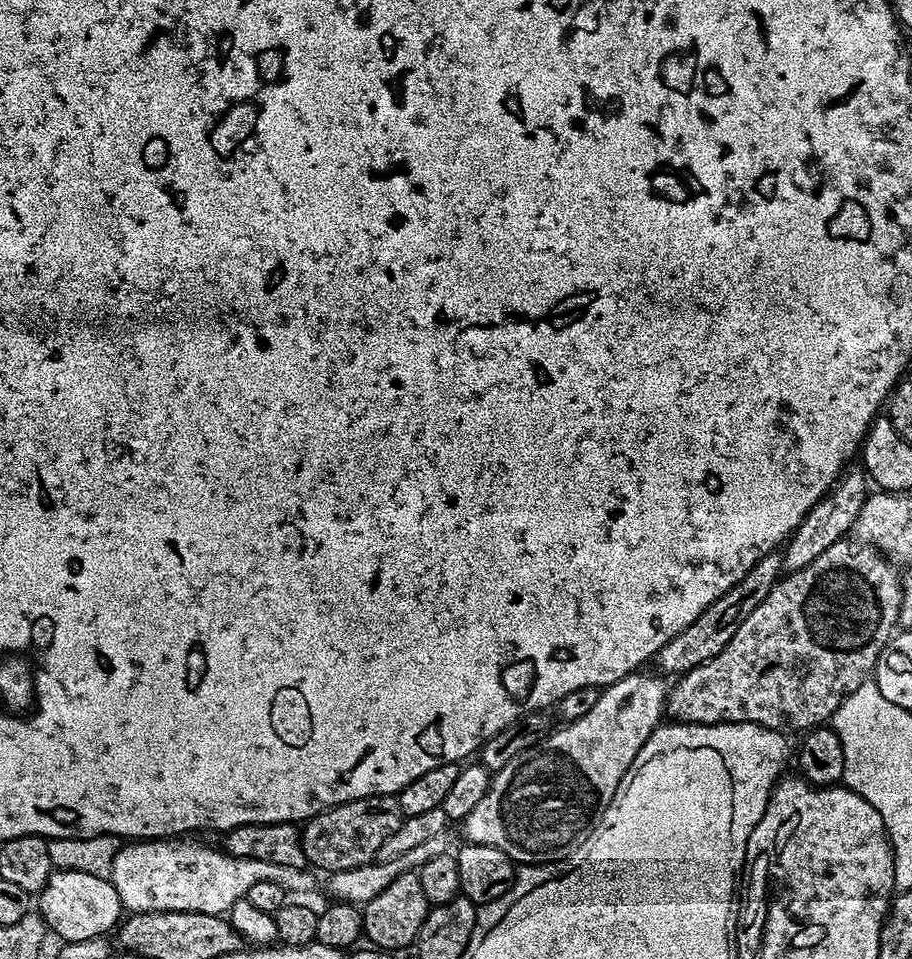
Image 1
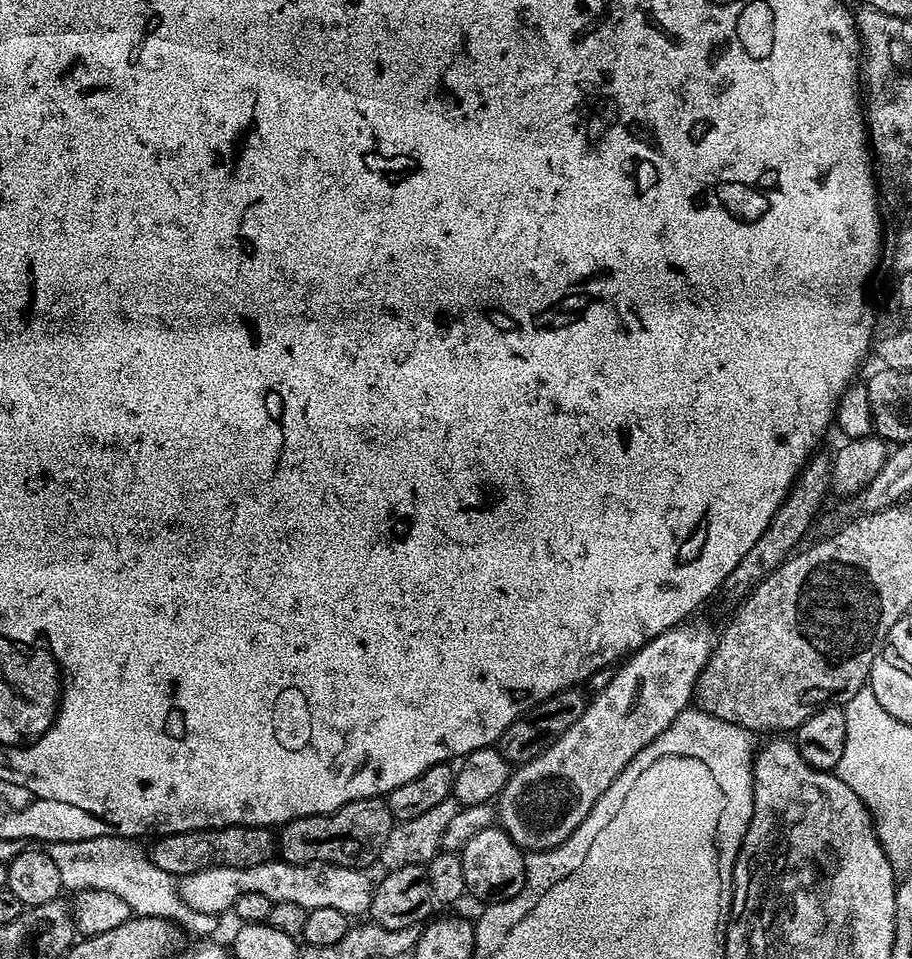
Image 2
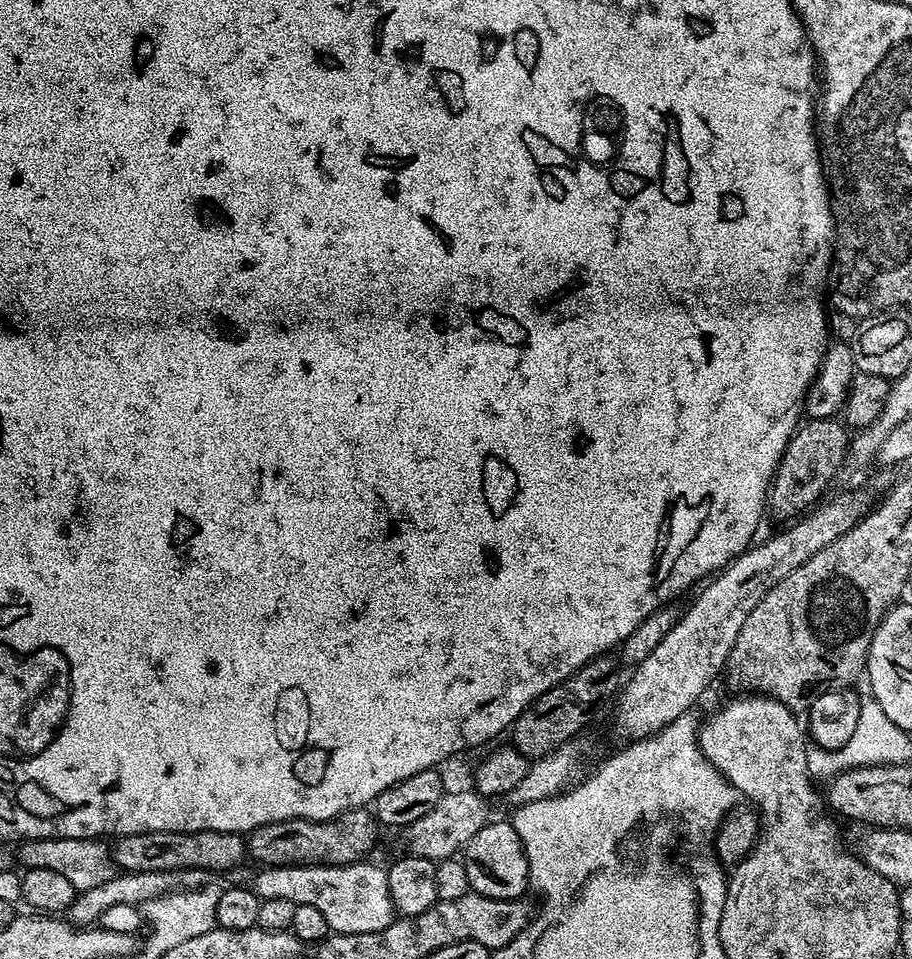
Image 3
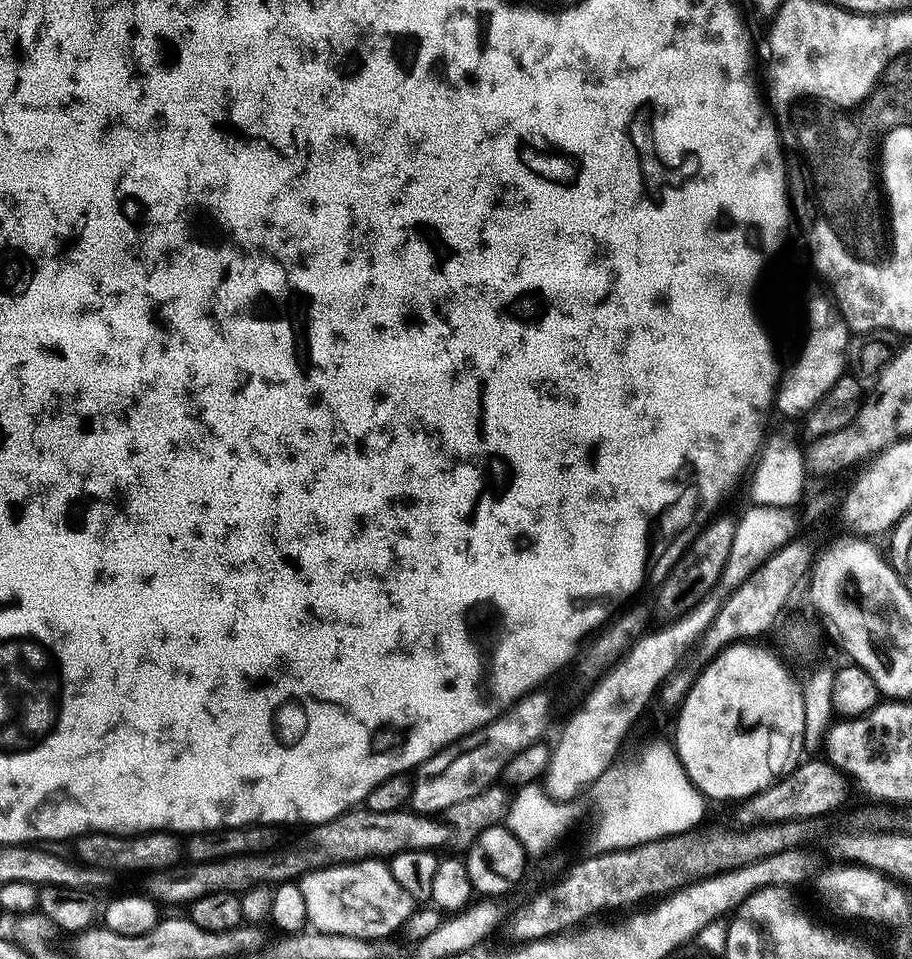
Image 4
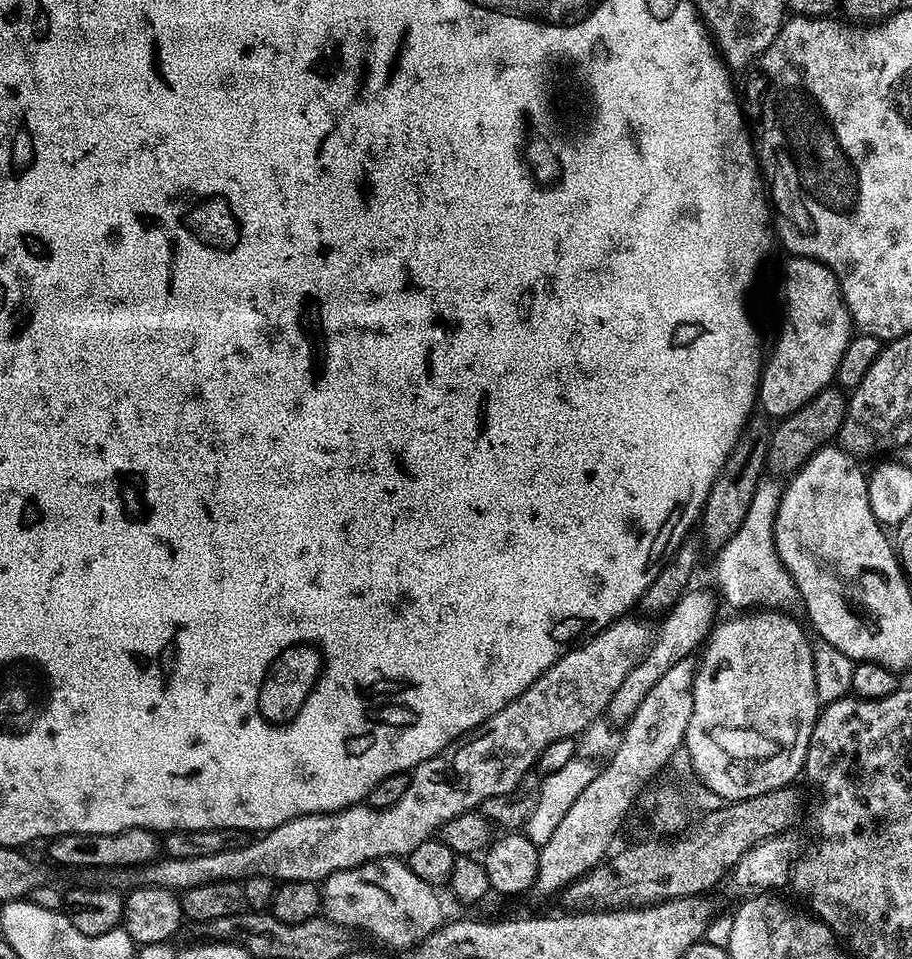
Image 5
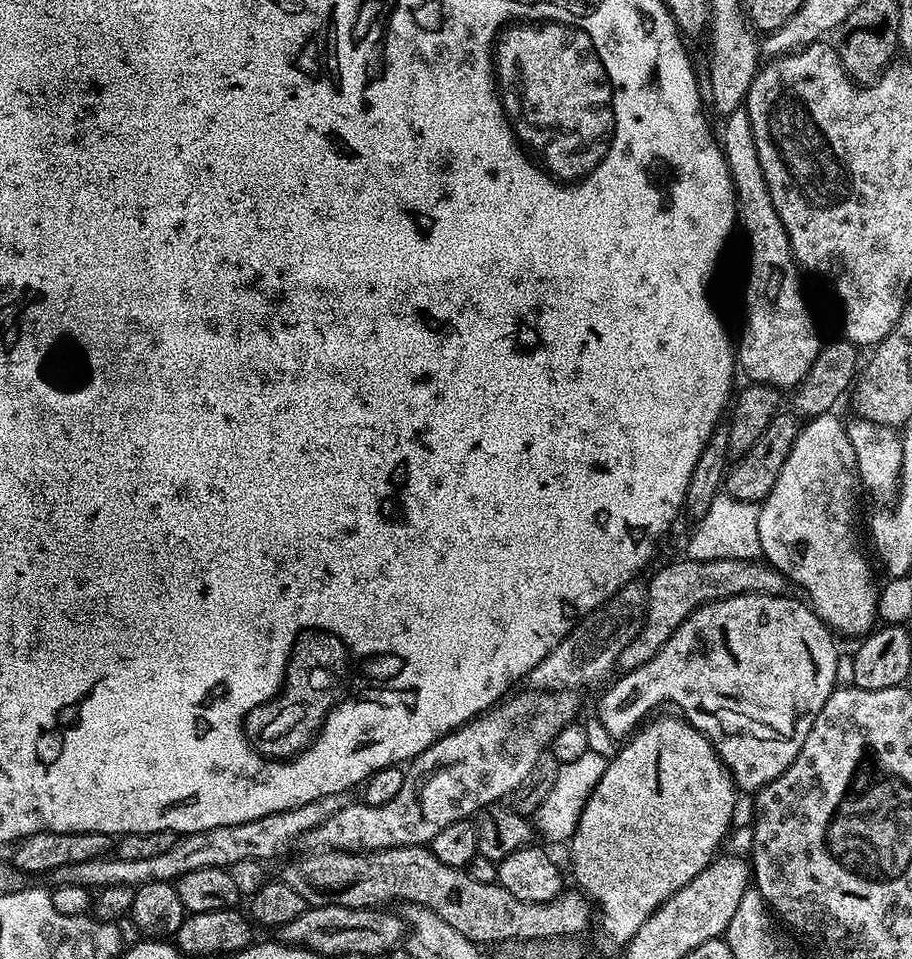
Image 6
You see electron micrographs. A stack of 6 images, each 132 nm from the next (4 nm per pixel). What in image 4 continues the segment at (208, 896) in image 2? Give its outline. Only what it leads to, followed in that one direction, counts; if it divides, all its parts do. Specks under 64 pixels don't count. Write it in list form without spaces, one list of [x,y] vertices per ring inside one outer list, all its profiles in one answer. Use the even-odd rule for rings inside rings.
[[[360,860],[357,864],[315,868],[301,876],[298,883],[302,898],[306,898],[311,927],[326,934],[383,940],[391,937],[391,932],[399,933],[414,911],[412,896],[398,886],[391,867],[384,860]]]

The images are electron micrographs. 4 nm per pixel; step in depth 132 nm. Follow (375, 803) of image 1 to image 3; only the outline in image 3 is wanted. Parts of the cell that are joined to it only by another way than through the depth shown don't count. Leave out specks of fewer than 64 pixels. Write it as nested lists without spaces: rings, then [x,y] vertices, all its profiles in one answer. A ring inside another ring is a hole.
[[[367,807],[351,808],[332,820],[283,820],[256,828],[246,836],[246,852],[269,868],[343,866],[363,861],[376,844],[378,821]]]

